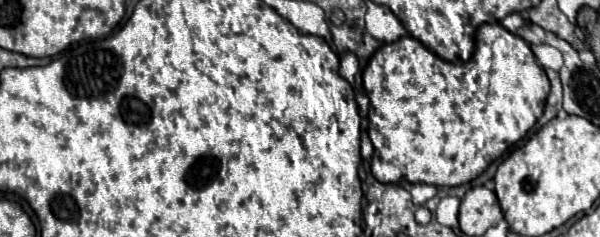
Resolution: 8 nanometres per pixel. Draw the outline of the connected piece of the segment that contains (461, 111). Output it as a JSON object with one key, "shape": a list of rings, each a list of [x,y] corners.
{"shape":[[[486,23],[478,29],[476,51],[464,65],[450,65],[418,39],[404,35],[394,43],[382,45],[372,55],[362,79],[370,97],[368,135],[374,145],[372,175],[382,183],[408,181],[436,187],[470,183],[534,127],[550,93],[546,71],[536,63],[530,45],[498,23]]]}

